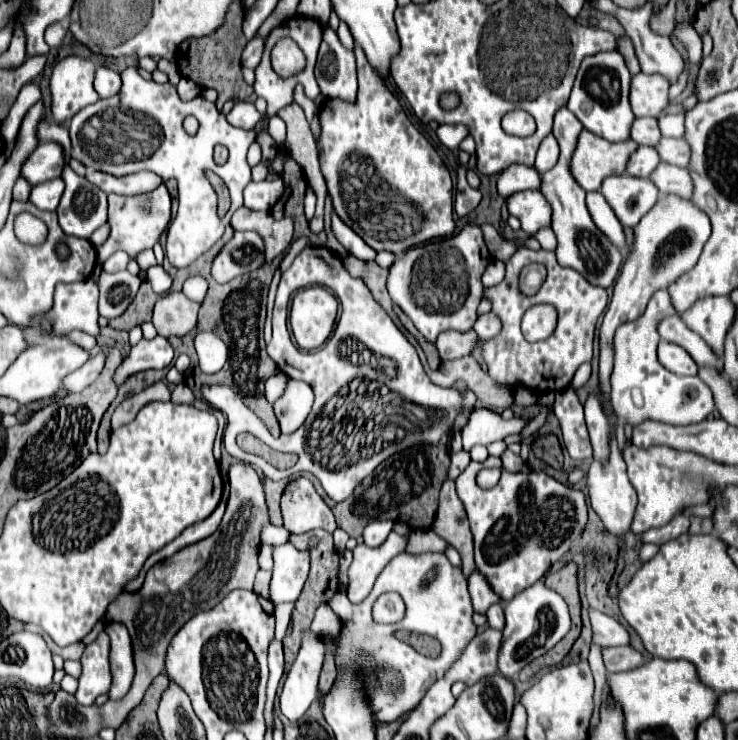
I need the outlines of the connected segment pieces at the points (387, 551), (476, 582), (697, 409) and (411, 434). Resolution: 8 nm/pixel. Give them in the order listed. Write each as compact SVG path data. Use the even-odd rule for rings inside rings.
M391 532L389 538L379 548L369 548L365 544L359 544L353 550L353 562L347 570L349 576L347 596L353 604L359 604L369 596L377 576L397 554L405 550L407 542L409 542L409 534L399 536L397 532Z
M473 570L471 576L467 578L467 582L469 582L469 594L473 600L475 612L487 612L487 608L495 602L503 604L503 600L493 592L491 584L485 580L485 576L479 570Z
M657 292L645 314L634 322L625 323L615 332L613 338L613 372L611 372L611 402L619 416L619 430L616 439L621 453L626 446L625 422L641 424L643 420L661 420L669 424L697 424L703 422L715 410L713 392L697 376L677 376L665 370L657 358L659 332L657 326L663 318L675 314L667 292Z
M325 246L305 248L295 258L293 266L281 276L273 310L273 338L267 344L267 352L277 362L279 370L285 372L289 378L295 378L295 370L299 372L297 378L305 380L313 388L315 404L309 418L299 430L287 436L279 436L279 440L273 440L275 450L297 454L299 460L295 466L287 470L277 470L273 466L261 466L259 458L253 458L251 464L261 468L265 478L271 480L283 480L297 472L311 472L321 482L327 496L335 502L343 502L345 498L349 498L353 490L389 456L417 444L439 444L443 434L451 432L457 416L463 412L463 392L459 388L437 386L429 380L415 346L401 334L389 314L373 298L367 284L361 278L353 278L341 258ZM313 284L327 286L337 294L343 316L337 322L335 334L327 340L323 348L317 348L317 352L305 352L295 348L289 334L288 306L297 290ZM365 350L367 354L375 354L375 358L379 360L379 364L375 366L383 366L383 372L375 370L373 364L363 364L369 362L363 358ZM383 360L387 362L387 366L383 364ZM355 378L359 378L361 382L377 382L379 390L371 390L371 398L375 398L375 404L369 404L369 410L363 408L363 414L355 416L355 420L351 420L351 424L347 426L333 424L333 420L319 422L319 414L323 412L325 404L343 388L347 388L349 382L353 382ZM397 396L403 402L397 402ZM377 428L383 432L377 432Z

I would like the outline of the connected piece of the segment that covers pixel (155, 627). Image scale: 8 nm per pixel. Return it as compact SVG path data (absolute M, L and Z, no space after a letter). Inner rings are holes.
M233 464L229 470L229 486L231 486L231 496L227 502L227 510L223 516L223 522L219 530L215 530L209 538L191 544L183 550L179 550L175 556L157 562L145 576L145 582L139 590L139 594L119 594L115 604L109 606L107 610L107 620L113 622L123 622L131 634L131 642L133 642L133 662L135 662L135 676L133 680L153 680L159 674L165 674L165 656L167 656L167 648L173 640L173 636L181 630L181 626L185 622L189 622L195 614L199 614L201 610L211 610L213 606L217 606L225 594L245 588L245 590L253 590L253 582L255 582L255 574L259 572L259 546L261 546L261 530L263 526L269 524L269 510L267 510L267 502L265 502L265 490L263 490L263 482L259 478L259 474L255 472L253 466L249 464Z

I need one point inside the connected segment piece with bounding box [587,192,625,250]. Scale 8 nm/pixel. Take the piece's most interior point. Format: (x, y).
(600, 211)

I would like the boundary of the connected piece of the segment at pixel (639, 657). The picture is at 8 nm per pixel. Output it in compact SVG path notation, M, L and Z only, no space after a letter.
M617 646L617 648L605 648L603 660L609 672L629 672L639 668L645 660L643 654L633 650L631 646Z

